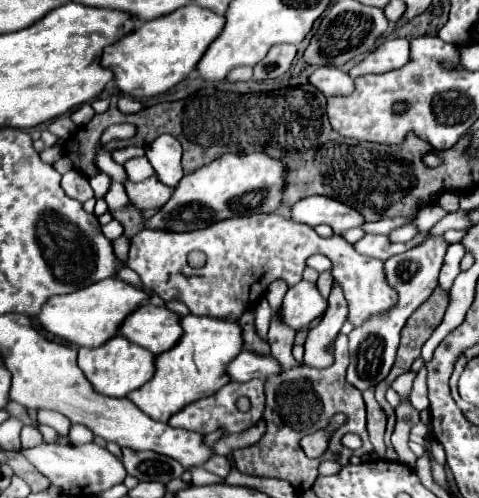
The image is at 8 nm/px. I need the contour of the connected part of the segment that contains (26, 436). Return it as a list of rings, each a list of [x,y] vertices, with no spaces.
[[[24,426],[22,432],[20,432],[20,440],[22,440],[22,448],[30,448],[30,446],[38,446],[42,440],[40,432],[36,428],[30,428],[30,426]]]

